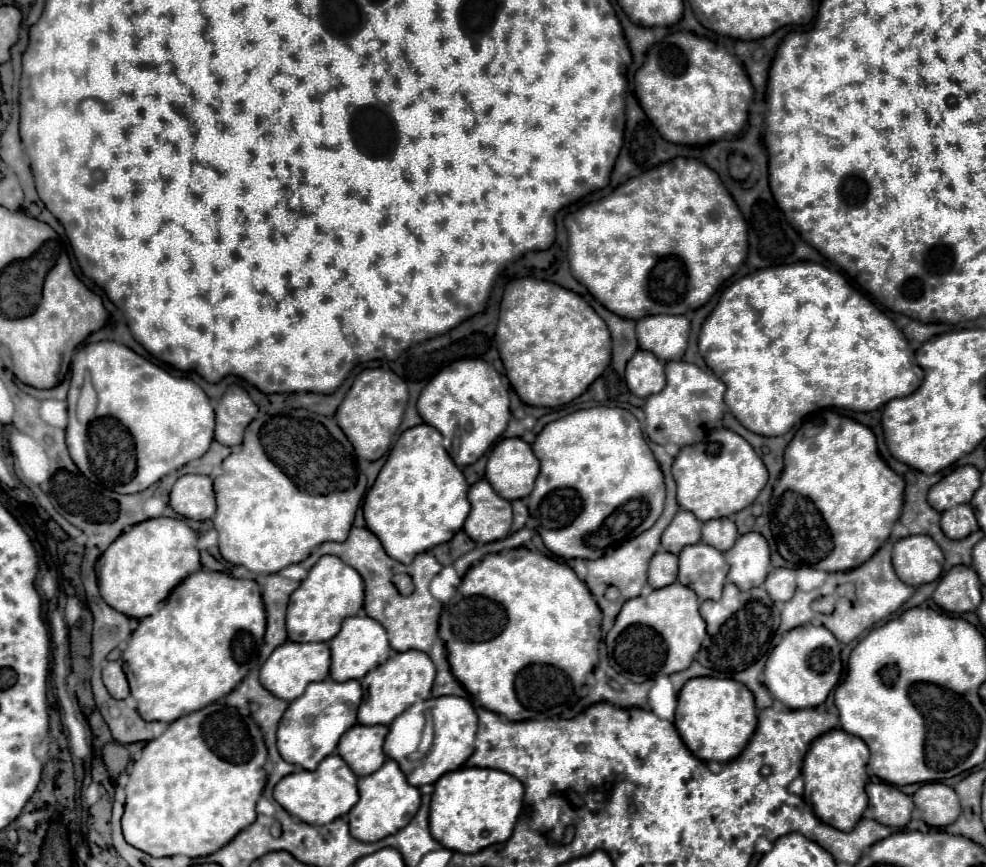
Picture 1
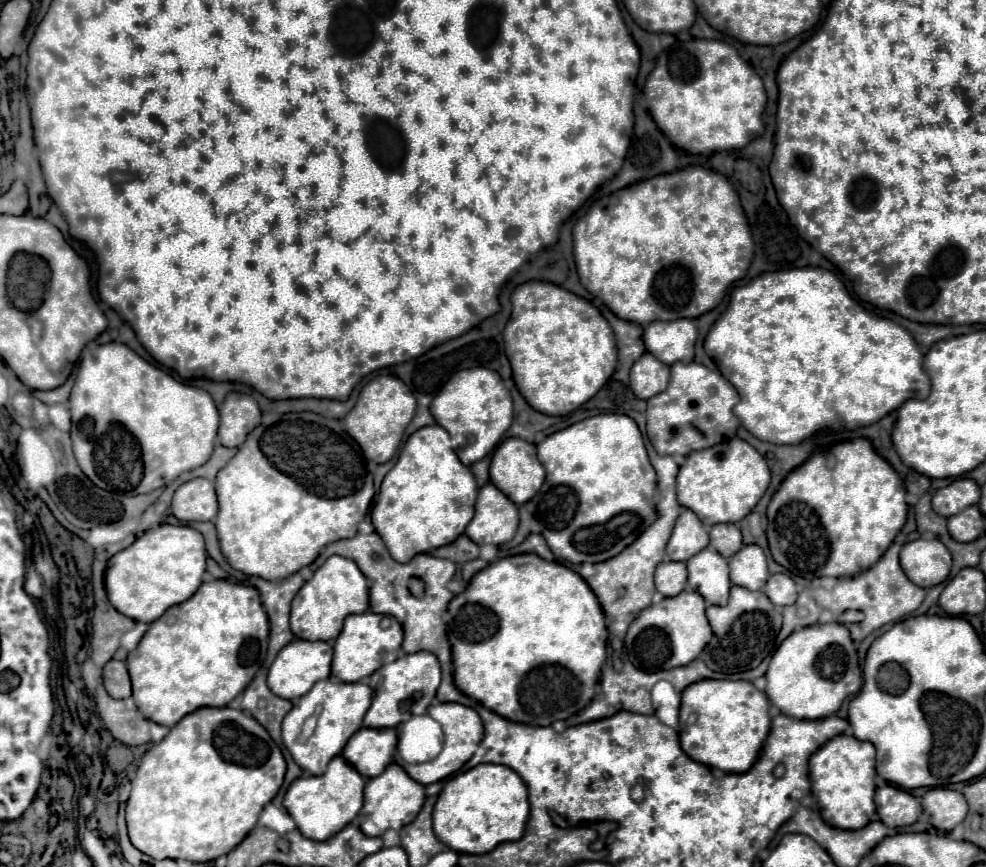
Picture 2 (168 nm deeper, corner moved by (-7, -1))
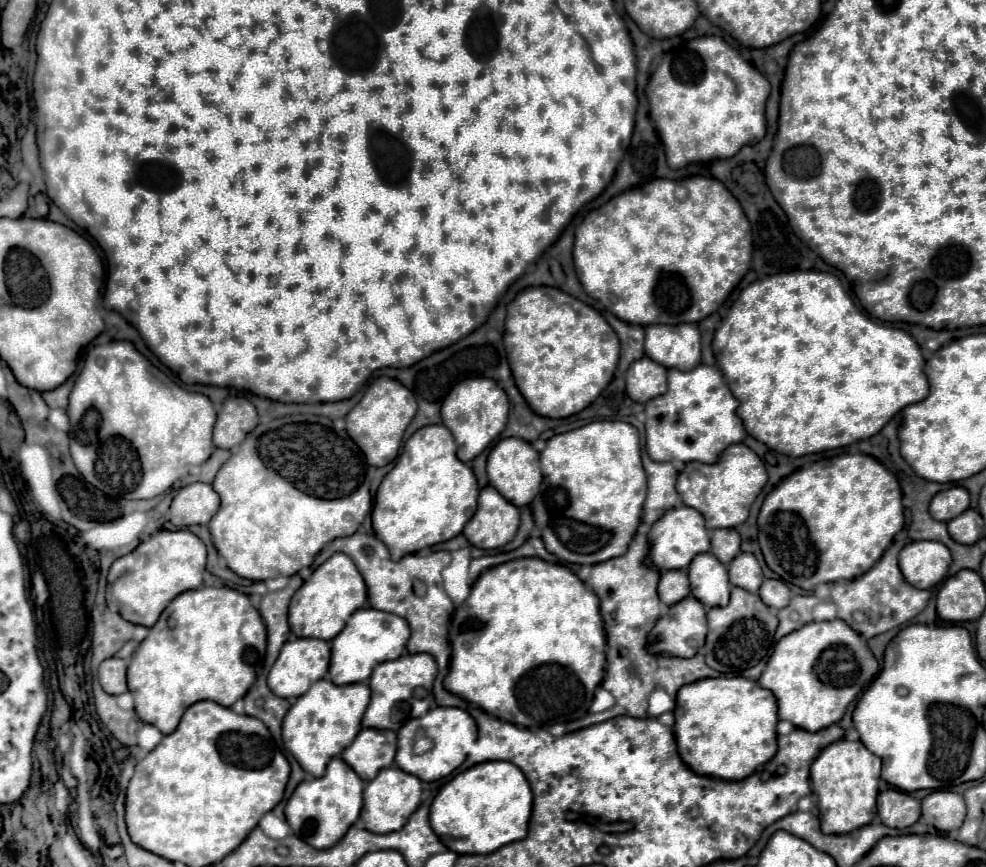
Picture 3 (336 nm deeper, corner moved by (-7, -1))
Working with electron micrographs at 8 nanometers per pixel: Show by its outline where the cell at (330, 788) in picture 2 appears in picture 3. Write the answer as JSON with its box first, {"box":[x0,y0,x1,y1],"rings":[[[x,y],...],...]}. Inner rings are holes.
{"box":[286,758,364,850],"rings":[[[332,758],[328,762],[326,774],[322,778],[310,778],[302,780],[296,790],[292,792],[288,804],[286,804],[286,820],[292,828],[292,832],[308,842],[310,846],[324,850],[334,846],[346,832],[348,828],[356,822],[362,810],[362,790],[364,782],[358,778],[358,774],[342,760],[342,758]]]}

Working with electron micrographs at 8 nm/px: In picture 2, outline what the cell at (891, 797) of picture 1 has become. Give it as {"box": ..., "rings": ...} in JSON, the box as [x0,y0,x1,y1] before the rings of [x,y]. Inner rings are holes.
{"box":[876,784,922,828],"rings":[[[890,784],[876,790],[876,808],[878,808],[880,820],[888,828],[910,826],[918,820],[918,816],[922,812],[918,798],[914,798],[906,790],[890,786]]]}

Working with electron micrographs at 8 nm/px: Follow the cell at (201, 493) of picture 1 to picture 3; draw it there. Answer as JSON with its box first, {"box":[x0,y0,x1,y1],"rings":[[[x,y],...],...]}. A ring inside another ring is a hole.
{"box":[170,484,220,528],"rings":[[[188,484],[178,490],[170,506],[170,522],[178,528],[192,524],[208,524],[220,506],[220,496],[210,484]]]}

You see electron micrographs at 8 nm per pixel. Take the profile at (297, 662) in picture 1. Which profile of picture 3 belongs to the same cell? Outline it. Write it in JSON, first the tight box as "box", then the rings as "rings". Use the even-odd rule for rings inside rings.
{"box":[268,638,330,700],"rings":[[[314,638],[288,640],[282,646],[280,656],[268,674],[268,688],[280,698],[290,698],[290,700],[298,698],[316,680],[322,680],[328,674],[328,666],[330,666],[330,644],[326,640],[314,640]]]}

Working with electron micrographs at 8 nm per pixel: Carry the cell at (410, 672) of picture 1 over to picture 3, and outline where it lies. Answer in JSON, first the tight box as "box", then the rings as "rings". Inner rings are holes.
{"box":[362,654,436,732],"rings":[[[404,654],[392,662],[382,662],[380,666],[376,666],[370,676],[372,700],[362,718],[362,726],[396,732],[408,720],[426,714],[434,706],[432,684],[436,678],[436,670],[436,660],[430,654]]]}

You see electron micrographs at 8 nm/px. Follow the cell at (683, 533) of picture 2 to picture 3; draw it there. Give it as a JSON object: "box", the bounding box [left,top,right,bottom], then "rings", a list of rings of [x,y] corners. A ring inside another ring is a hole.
{"box":[648,506,710,570],"rings":[[[680,506],[680,508],[668,510],[664,514],[664,518],[660,518],[660,522],[656,522],[656,526],[652,526],[648,538],[652,542],[652,552],[648,556],[648,564],[652,562],[658,570],[684,570],[684,568],[688,568],[688,564],[692,562],[692,558],[696,554],[710,550],[710,534],[704,526],[704,518],[698,510],[692,510],[690,506]]]}

